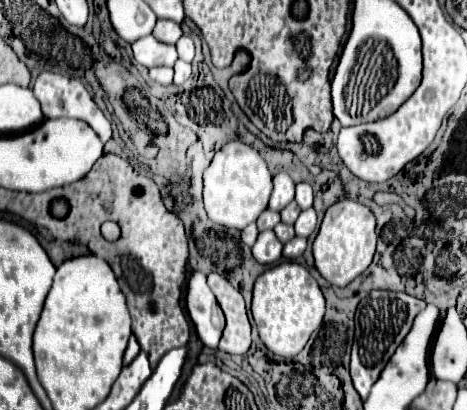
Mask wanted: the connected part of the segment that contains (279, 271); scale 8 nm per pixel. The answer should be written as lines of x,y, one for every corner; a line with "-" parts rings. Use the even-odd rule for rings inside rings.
280,262
272,268
268,268
266,272
262,272
254,284
254,298
252,298
252,316
254,322
258,326
258,334
262,338
262,342
266,344
266,348
278,356
284,358
292,358
298,352
302,352
302,348
306,346
306,342
310,340
312,332
316,328
320,328
322,318
324,318
324,296
322,290
318,286
318,282
312,278
312,274
298,262

